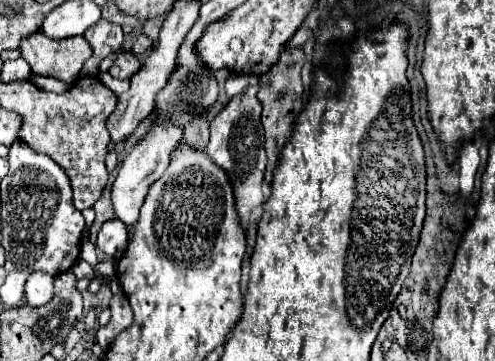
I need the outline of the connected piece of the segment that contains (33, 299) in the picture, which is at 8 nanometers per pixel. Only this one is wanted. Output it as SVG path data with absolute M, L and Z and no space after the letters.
M34 271L26 281L26 301L28 301L28 305L32 305L32 307L46 305L54 295L52 283L54 283L52 275L48 275L44 271Z

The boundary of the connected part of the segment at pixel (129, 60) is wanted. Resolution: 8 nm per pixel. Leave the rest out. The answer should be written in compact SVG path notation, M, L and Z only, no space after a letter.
M118 51L108 73L116 79L130 79L138 71L138 67L140 67L140 61L132 53Z

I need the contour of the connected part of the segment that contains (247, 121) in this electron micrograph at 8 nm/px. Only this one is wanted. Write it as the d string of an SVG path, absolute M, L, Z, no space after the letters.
M258 85L246 87L240 95L232 97L228 105L212 119L210 123L210 141L206 145L206 153L230 175L230 183L234 187L238 215L242 227L248 233L248 253L254 249L256 241L256 227L248 225L252 207L264 203L264 195L260 189L264 171L266 171L266 149L264 149L264 127L262 127L262 103L258 101Z

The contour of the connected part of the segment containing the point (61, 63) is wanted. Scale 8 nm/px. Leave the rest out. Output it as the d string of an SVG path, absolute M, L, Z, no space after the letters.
M36 31L22 39L20 53L34 75L74 83L84 61L92 55L92 47L84 37L48 39L42 31Z

